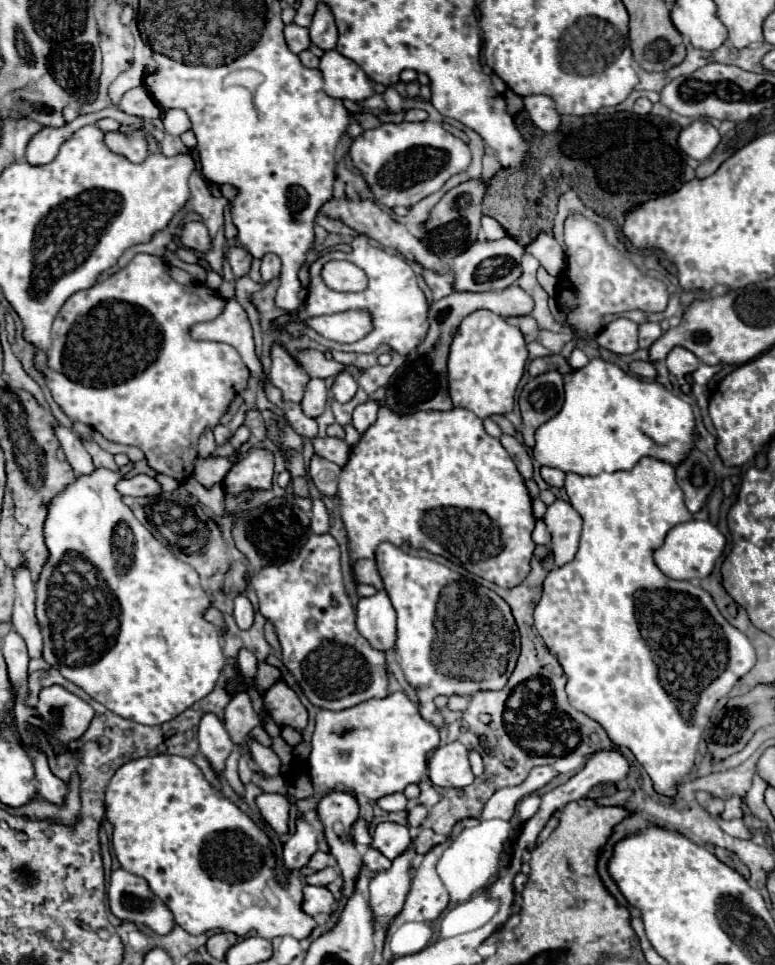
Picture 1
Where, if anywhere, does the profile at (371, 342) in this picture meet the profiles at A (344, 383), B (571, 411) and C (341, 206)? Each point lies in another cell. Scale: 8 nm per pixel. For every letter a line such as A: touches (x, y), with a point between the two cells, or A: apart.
A: apart
B: apart
C: touches (385, 247)

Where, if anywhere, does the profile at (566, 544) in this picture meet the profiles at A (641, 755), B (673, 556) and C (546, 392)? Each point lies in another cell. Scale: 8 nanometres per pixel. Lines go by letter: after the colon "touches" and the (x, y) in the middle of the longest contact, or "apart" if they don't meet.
A: touches (580, 534)
B: apart
C: apart

